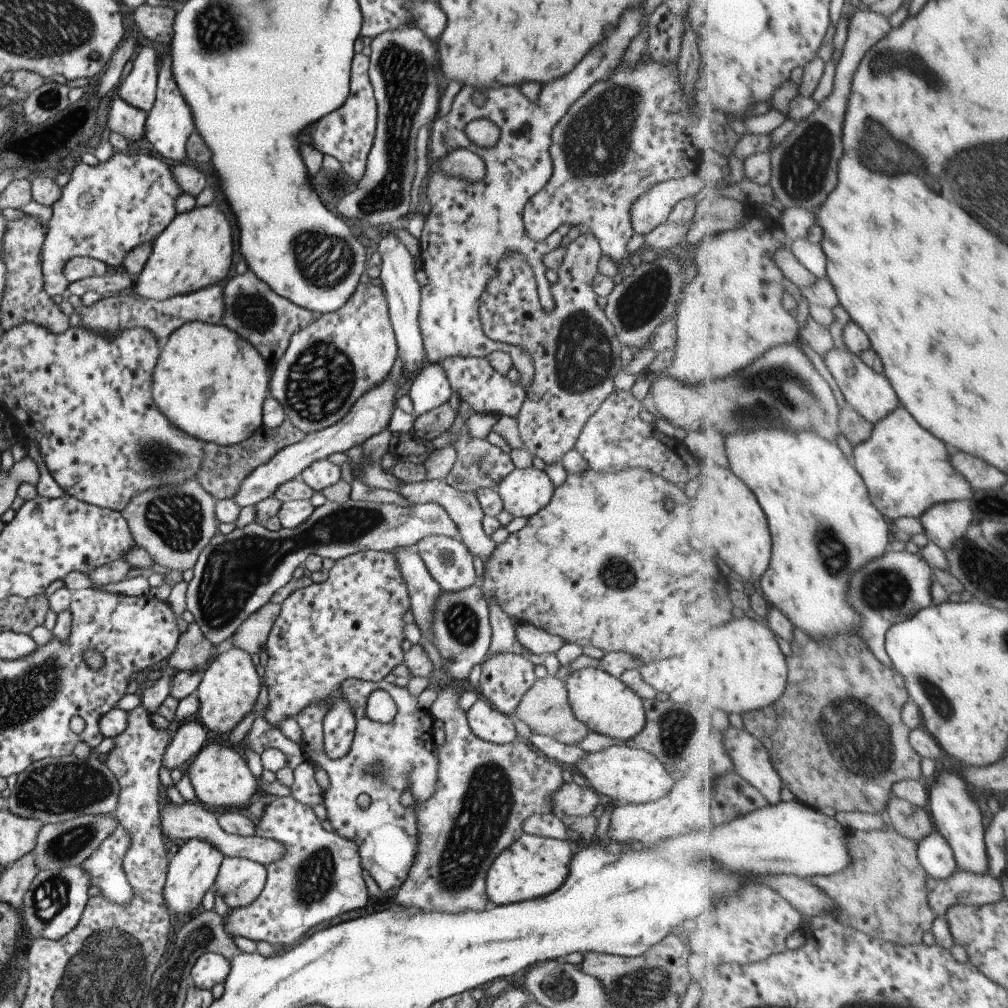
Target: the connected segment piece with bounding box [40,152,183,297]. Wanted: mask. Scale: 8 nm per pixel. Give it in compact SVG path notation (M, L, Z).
M118 152L97 166L80 163L71 173L60 200L51 206L52 218L40 254L44 290L51 297L69 287L64 266L73 253L92 255L107 266L121 266L132 248L164 232L177 215L176 198L183 194L168 164L148 154Z

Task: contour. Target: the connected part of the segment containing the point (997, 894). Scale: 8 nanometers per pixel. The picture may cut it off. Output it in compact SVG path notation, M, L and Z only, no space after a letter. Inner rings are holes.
M959 869L948 880L938 880L928 874L928 890L934 912L938 918L947 918L952 906L958 904L996 904L1004 898L1004 884L992 875L974 874Z

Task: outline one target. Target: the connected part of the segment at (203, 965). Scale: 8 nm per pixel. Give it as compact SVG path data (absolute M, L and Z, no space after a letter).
M204 952L193 964L191 970L192 983L196 989L212 990L217 984L224 984L230 974L231 959L216 954Z

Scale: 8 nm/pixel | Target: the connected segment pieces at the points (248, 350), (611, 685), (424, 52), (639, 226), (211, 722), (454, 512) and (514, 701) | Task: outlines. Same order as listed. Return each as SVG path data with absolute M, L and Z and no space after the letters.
M187 322L184 326L177 328L171 335L161 342L160 358L158 358L158 364L154 368L154 376L152 376L152 398L154 398L154 404L156 408L160 408L160 412L166 416L166 419L170 424L174 424L176 428L180 428L182 432L188 432L190 436L202 440L204 443L214 442L214 444L220 444L220 446L232 446L240 444L250 438L263 424L263 406L264 400L268 398L270 390L270 377L271 371L268 370L264 358L260 356L260 352L250 344L250 342L240 338L232 328L219 324L210 324L204 322Z
M582 668L565 679L568 702L574 716L584 722L591 732L606 734L624 743L634 738L646 726L646 710L641 699L620 677L612 676L599 668Z
M420 30L386 31L372 39L369 79L378 103L376 132L362 180L356 190L338 200L338 216L351 226L361 221L367 227L389 227L404 218L412 206L412 185L416 177L416 137L420 128L438 117L438 48Z
M688 176L680 178L680 180L668 180L668 182L660 182L656 186L652 186L646 194L642 194L640 198L636 199L636 202L632 204L632 210L630 210L631 224L633 233L646 236L649 232L652 232L658 226L668 221L670 214L675 212L679 205L685 198L692 196L702 195L705 190L694 181L694 177Z
M227 648L218 653L200 681L196 694L199 697L199 710L202 723L217 734L229 734L253 710L260 692L261 678L252 663L251 654L240 648Z
M400 479L400 484L396 488L396 492L400 494L410 505L424 504L424 502L436 502L450 515L450 518L458 527L458 538L466 545L466 548L474 556L478 556L482 562L490 560L490 552L494 552L496 543L484 532L482 528L482 518L485 517L484 511L480 506L476 492L454 490L444 479L443 480L425 480L421 482L404 482Z
M494 654L482 664L478 694L514 718L522 696L537 681L530 660L515 654Z

